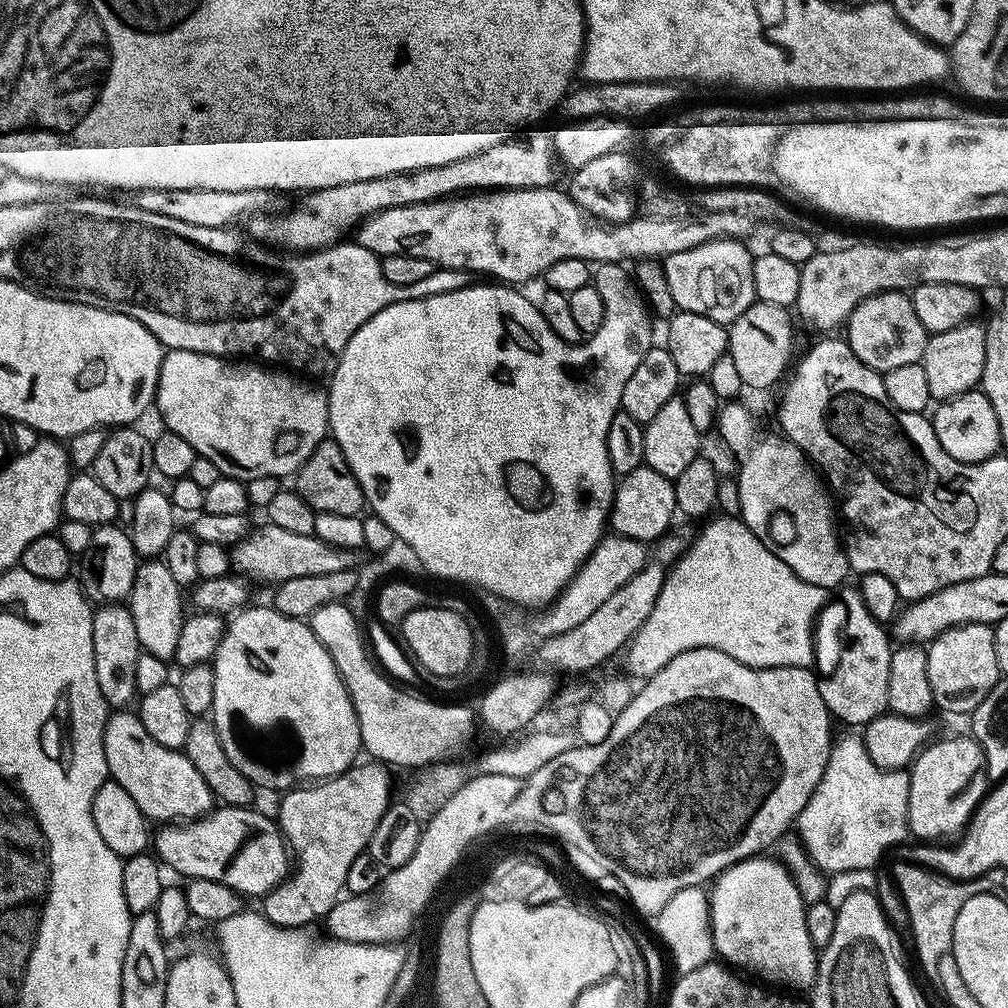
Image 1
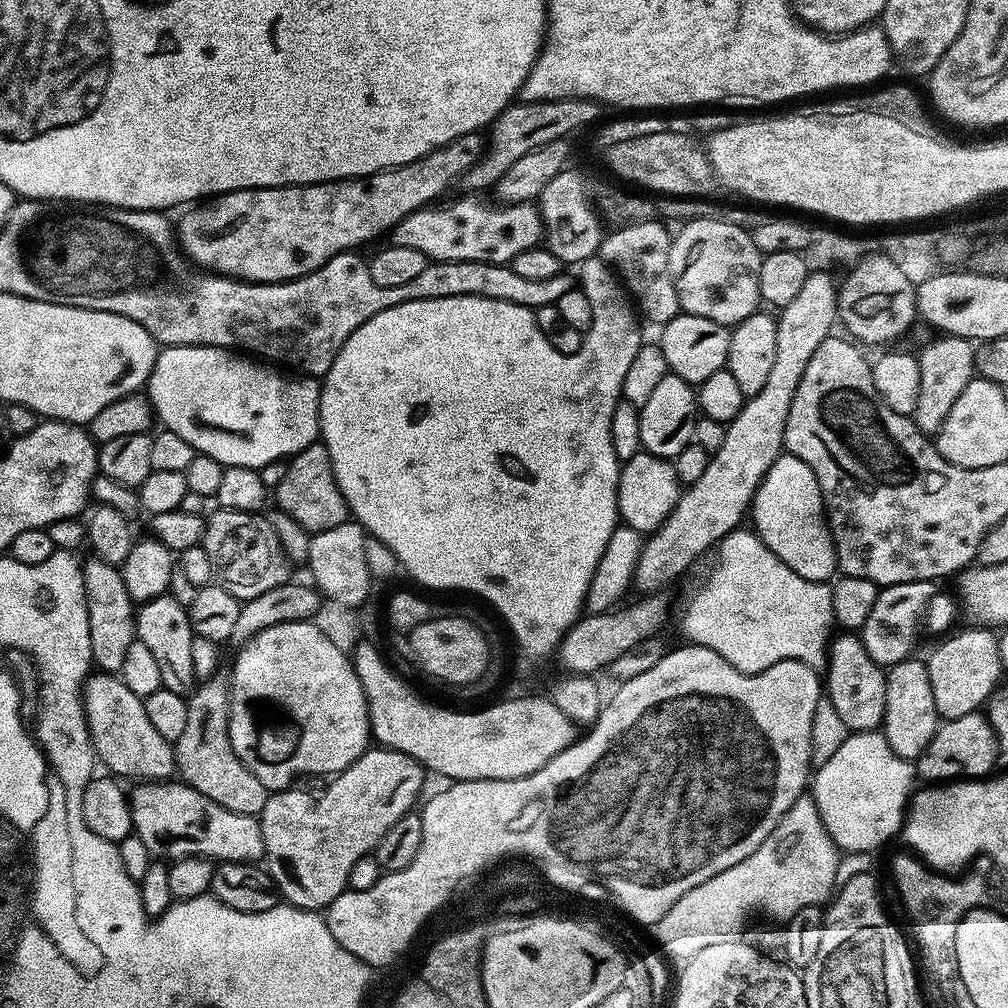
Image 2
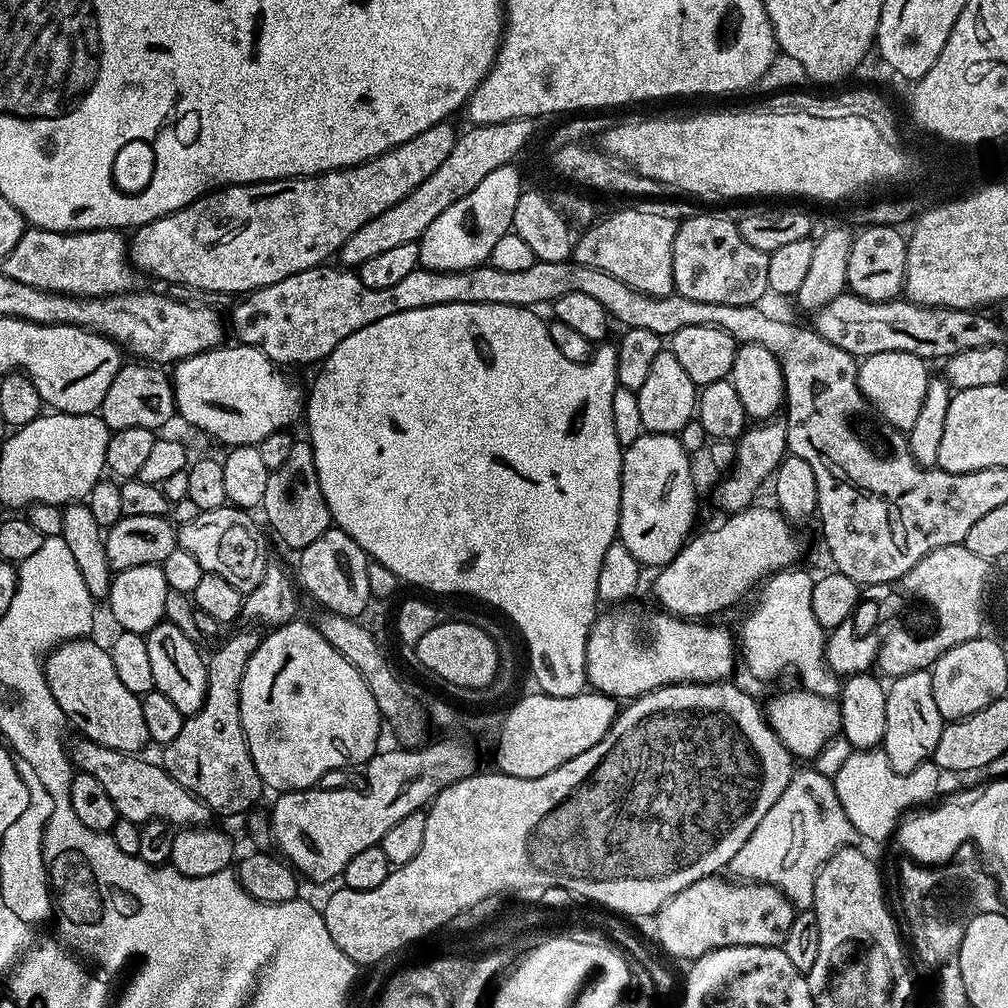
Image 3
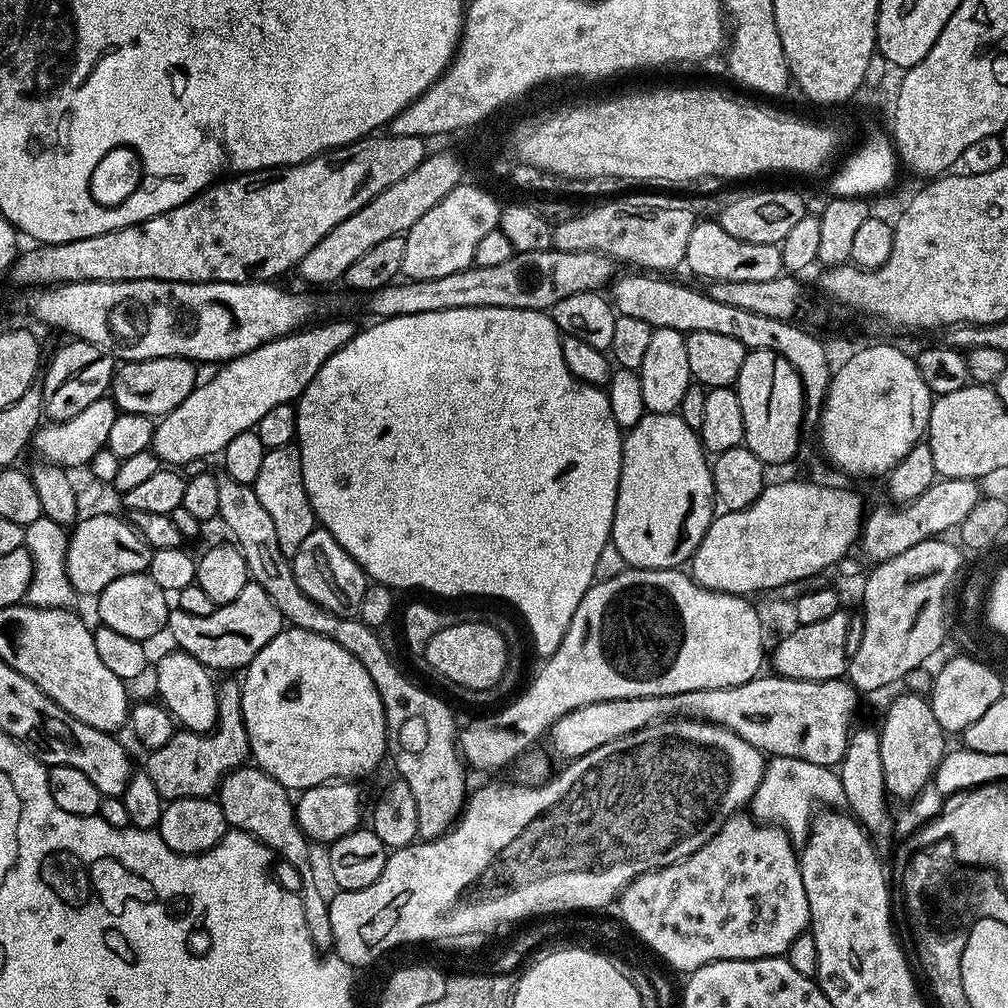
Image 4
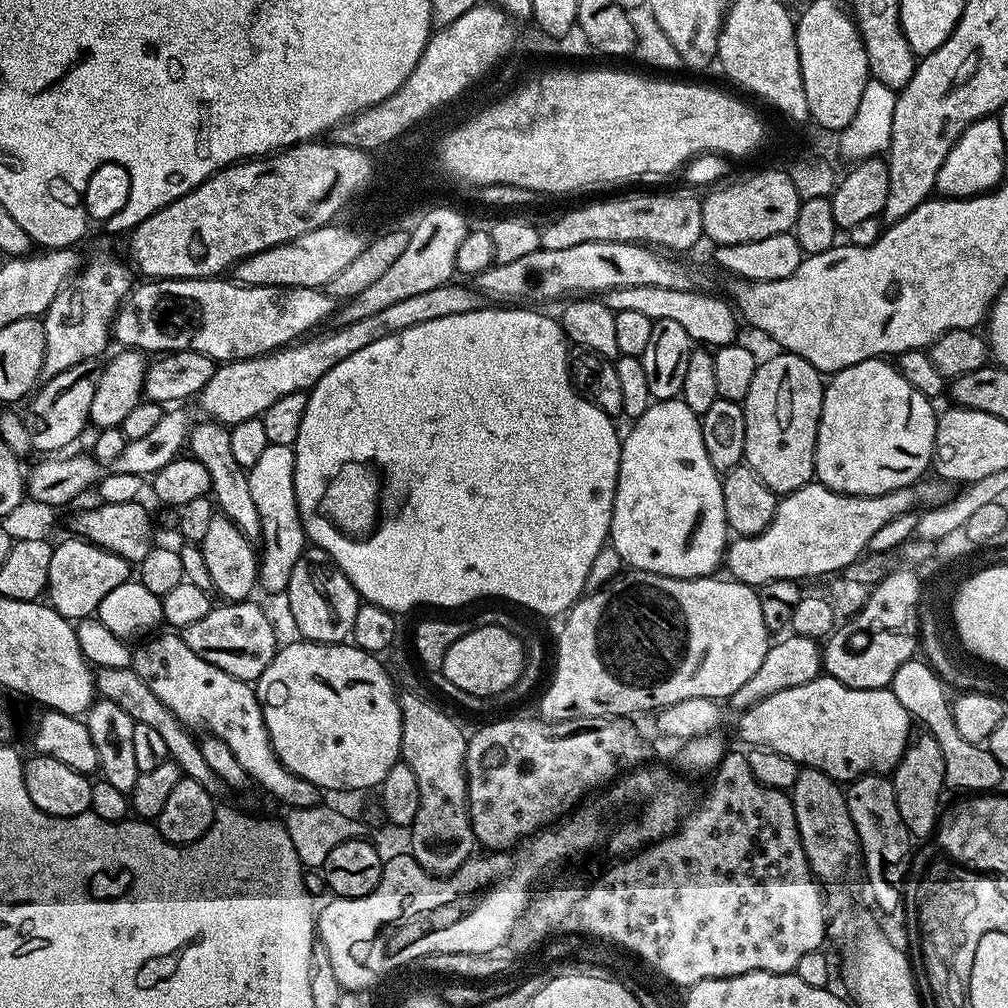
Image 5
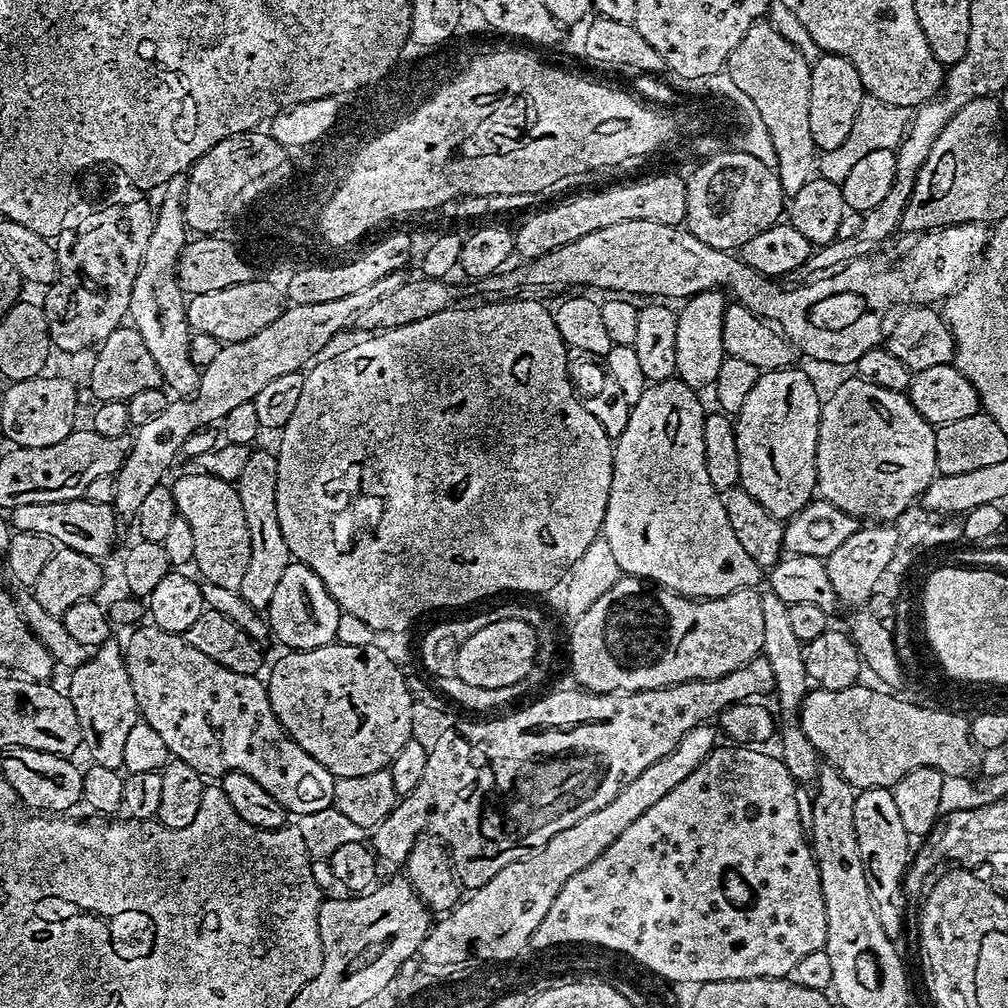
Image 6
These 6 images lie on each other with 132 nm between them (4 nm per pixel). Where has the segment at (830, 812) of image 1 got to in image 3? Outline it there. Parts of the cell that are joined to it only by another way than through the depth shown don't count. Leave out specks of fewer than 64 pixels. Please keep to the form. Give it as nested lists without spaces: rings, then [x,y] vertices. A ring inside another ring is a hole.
[[[852,750],[849,753],[834,775],[834,783],[838,802],[854,826],[857,837],[884,840],[888,836],[889,839],[905,813],[927,805],[927,800],[940,788],[942,773],[931,758],[909,772],[898,772],[890,766],[883,750]]]

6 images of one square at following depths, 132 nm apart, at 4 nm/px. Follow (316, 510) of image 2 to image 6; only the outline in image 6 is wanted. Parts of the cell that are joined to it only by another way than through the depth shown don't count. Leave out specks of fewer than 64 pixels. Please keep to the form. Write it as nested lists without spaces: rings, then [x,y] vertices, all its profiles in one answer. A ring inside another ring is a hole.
[[[249,451],[242,474],[234,481],[238,498],[242,498],[242,510],[246,514],[246,526],[250,530],[250,566],[242,586],[240,596],[250,602],[250,606],[267,610],[274,599],[278,582],[286,574],[286,566],[293,563],[286,538],[278,526],[278,466],[277,453]]]

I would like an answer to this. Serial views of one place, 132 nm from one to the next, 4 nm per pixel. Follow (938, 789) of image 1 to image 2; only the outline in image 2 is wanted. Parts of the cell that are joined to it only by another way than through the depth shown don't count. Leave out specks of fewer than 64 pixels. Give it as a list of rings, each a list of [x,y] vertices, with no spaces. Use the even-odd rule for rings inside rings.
[[[983,711],[971,712],[970,714],[966,714],[962,718],[954,718],[953,720],[944,720],[943,723],[937,727],[936,733],[934,734],[934,738],[928,743],[928,749],[923,752],[920,756],[920,759],[915,761],[916,770],[921,781],[924,782],[955,782],[957,780],[963,780],[965,778],[984,778],[989,775],[993,771],[992,767],[997,767],[998,757],[1000,755],[1000,743],[996,741],[996,729],[994,727],[993,721],[991,719],[988,720],[984,717],[985,713]]]

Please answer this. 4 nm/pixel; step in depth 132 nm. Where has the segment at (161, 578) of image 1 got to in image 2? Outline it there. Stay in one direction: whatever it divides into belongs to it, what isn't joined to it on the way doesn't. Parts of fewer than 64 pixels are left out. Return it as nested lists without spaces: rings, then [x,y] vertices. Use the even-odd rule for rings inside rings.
[[[170,595],[143,601],[135,609],[135,639],[141,640],[154,653],[158,671],[162,673],[164,687],[174,694],[187,697],[198,681],[190,655],[190,642],[194,633],[188,621],[188,609]]]

